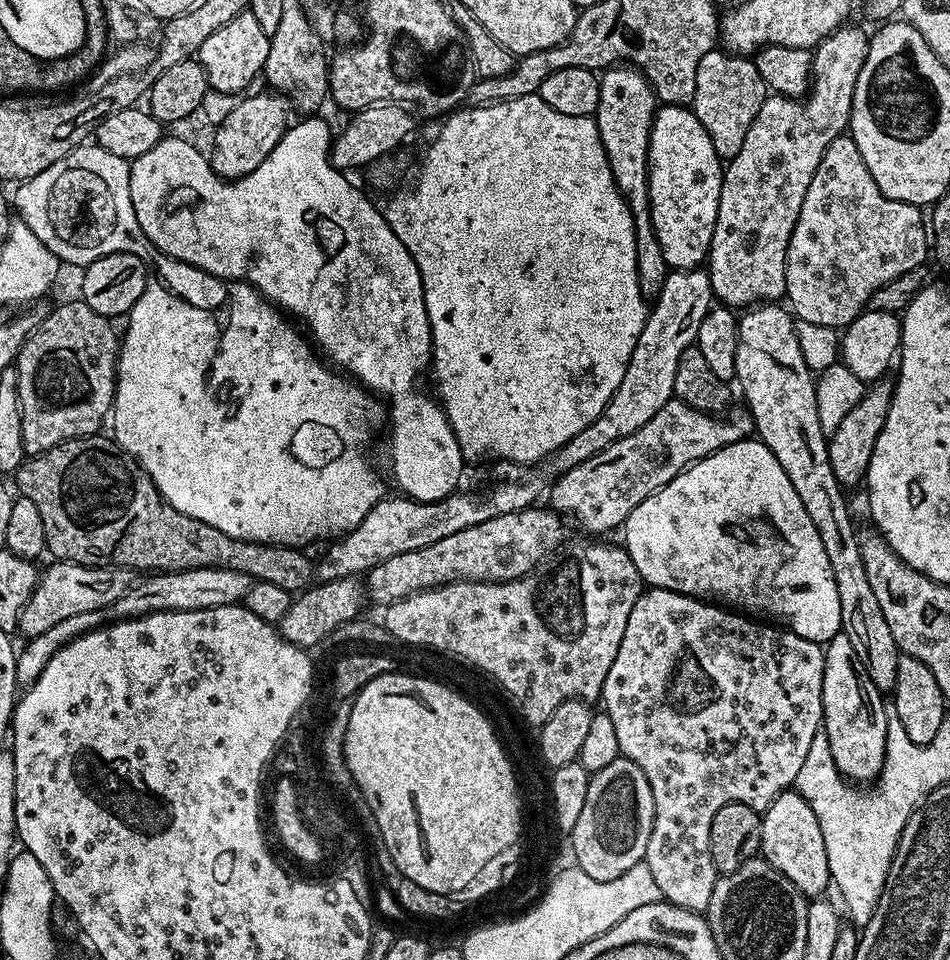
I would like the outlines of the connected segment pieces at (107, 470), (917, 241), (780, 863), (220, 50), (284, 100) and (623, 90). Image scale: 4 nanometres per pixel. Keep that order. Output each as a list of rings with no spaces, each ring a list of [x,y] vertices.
[[[97,434],[94,436],[79,436],[73,440],[62,442],[42,454],[25,459],[24,463],[16,469],[14,479],[16,479],[15,491],[19,495],[30,498],[34,506],[38,506],[38,514],[42,514],[42,522],[46,530],[46,548],[49,553],[53,552],[56,560],[69,560],[75,564],[117,564],[123,568],[139,570],[144,574],[159,574],[162,572],[177,572],[178,570],[194,570],[195,568],[225,568],[234,570],[252,577],[253,581],[261,580],[262,582],[274,582],[274,586],[282,586],[282,590],[293,594],[299,594],[313,583],[316,574],[316,564],[301,549],[296,546],[286,544],[261,544],[259,540],[239,540],[230,538],[230,534],[222,534],[214,526],[209,526],[206,522],[198,522],[198,518],[190,518],[190,514],[182,514],[182,510],[174,510],[170,502],[164,500],[164,496],[156,488],[156,483],[149,478],[148,473],[141,468],[139,462],[129,454],[120,449],[120,445],[115,439],[107,435]]]
[[[845,134],[834,138],[830,146],[826,146],[826,154],[822,154],[822,162],[818,162],[818,170],[814,170],[814,178],[810,178],[810,187],[806,190],[806,198],[802,198],[802,210],[798,214],[798,222],[790,234],[790,242],[786,250],[786,300],[794,313],[796,320],[806,322],[818,322],[818,326],[830,326],[837,330],[848,327],[848,323],[855,316],[869,307],[869,300],[879,287],[892,282],[894,278],[904,274],[906,271],[914,270],[915,267],[923,265],[930,256],[930,236],[926,231],[926,220],[920,217],[921,209],[914,204],[898,202],[894,198],[886,198],[882,190],[878,190],[878,182],[866,170],[866,162],[862,162],[862,154],[858,154],[858,146],[852,141],[851,135]]]
[[[795,790],[783,792],[774,798],[771,806],[762,813],[762,842],[760,850],[763,859],[773,864],[778,871],[786,874],[803,896],[820,898],[830,888],[826,842],[822,842],[822,826],[814,818],[814,810]]]
[[[252,11],[230,18],[226,26],[214,30],[206,42],[202,42],[198,53],[200,64],[206,70],[208,87],[213,92],[243,93],[263,73],[266,66],[266,54],[270,54],[270,42],[266,30],[262,30]]]
[[[268,90],[263,91],[257,96],[245,95],[238,102],[236,109],[221,124],[215,125],[216,137],[212,140],[210,159],[214,171],[226,180],[237,180],[250,174],[250,170],[258,170],[258,166],[262,166],[270,150],[278,146],[278,142],[290,127],[288,97],[273,94]]]
[[[613,66],[600,76],[598,106],[594,119],[610,162],[610,170],[614,174],[614,182],[624,196],[624,201],[628,203],[628,209],[632,211],[636,231],[638,286],[648,302],[655,300],[670,271],[666,258],[662,258],[662,246],[652,225],[648,201],[648,143],[657,107],[656,90],[639,68]]]

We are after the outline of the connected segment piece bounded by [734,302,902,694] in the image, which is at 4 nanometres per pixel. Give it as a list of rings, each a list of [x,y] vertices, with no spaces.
[[[761,302],[739,317],[734,380],[744,391],[743,403],[752,415],[755,435],[778,458],[778,466],[786,470],[786,478],[790,478],[798,498],[802,498],[802,506],[806,506],[806,514],[810,514],[810,522],[814,522],[814,530],[818,530],[818,538],[826,546],[826,558],[830,558],[830,570],[834,570],[834,586],[838,586],[842,634],[850,638],[850,646],[854,646],[858,662],[866,666],[870,682],[880,693],[888,694],[896,687],[898,658],[902,653],[894,642],[894,634],[890,634],[882,606],[878,606],[870,578],[866,578],[858,528],[852,525],[852,512],[844,501],[845,489],[834,478],[830,466],[828,436],[818,418],[816,382],[798,346],[796,320],[787,307],[780,306],[776,302]]]

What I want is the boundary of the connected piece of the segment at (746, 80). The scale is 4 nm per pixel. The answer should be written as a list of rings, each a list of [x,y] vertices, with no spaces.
[[[713,50],[706,53],[702,62],[698,62],[698,78],[694,78],[694,98],[691,102],[692,113],[706,126],[706,134],[710,134],[710,142],[714,142],[714,150],[721,161],[727,162],[742,150],[742,142],[754,126],[754,118],[758,118],[758,110],[762,110],[762,102],[767,100],[770,90],[762,82],[762,74],[758,74],[755,59],[738,56],[727,50]]]

